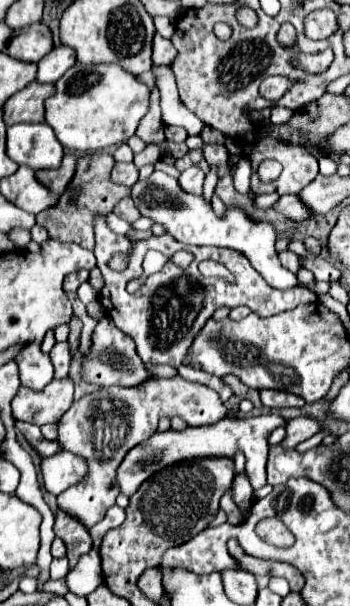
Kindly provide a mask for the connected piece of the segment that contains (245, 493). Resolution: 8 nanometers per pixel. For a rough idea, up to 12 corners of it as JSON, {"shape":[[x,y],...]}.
{"shape":[[245,472],[233,480],[235,504],[247,502],[253,488],[247,482]]}

